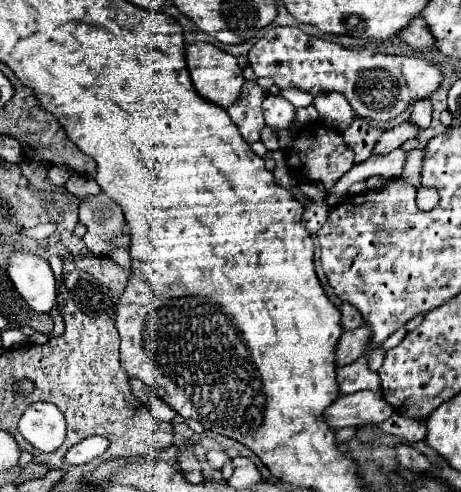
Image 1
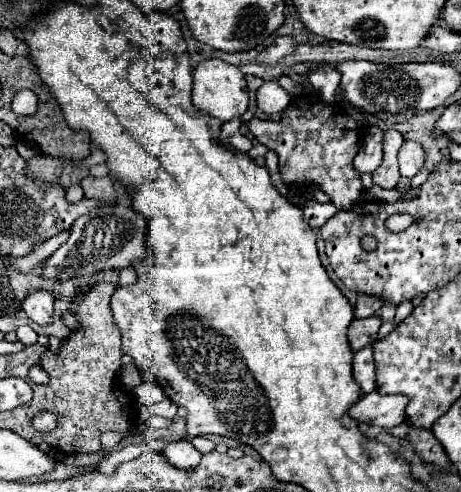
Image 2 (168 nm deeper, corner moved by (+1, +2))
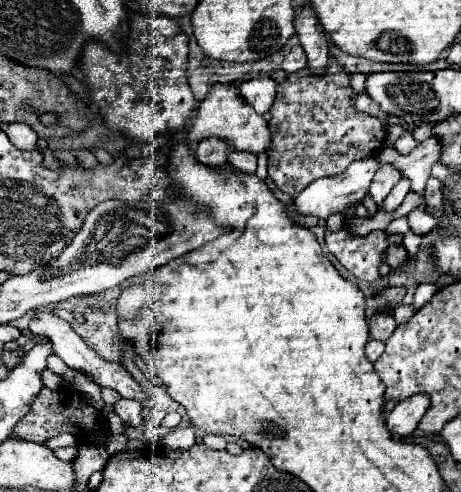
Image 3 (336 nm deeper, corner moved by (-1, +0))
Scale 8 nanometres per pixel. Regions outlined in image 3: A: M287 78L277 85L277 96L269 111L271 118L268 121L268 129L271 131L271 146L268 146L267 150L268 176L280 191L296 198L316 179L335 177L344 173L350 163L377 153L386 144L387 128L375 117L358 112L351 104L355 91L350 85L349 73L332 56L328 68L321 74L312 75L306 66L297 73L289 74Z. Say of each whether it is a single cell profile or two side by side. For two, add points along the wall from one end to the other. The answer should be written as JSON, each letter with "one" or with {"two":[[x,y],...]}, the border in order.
{"A":"one"}

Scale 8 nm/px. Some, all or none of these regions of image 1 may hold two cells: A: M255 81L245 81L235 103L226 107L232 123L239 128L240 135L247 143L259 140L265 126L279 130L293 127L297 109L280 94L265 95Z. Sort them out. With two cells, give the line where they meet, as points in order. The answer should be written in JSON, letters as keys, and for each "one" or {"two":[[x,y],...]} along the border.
{"A":{"two":[[266,95],[261,104],[263,119],[266,125]]}}

